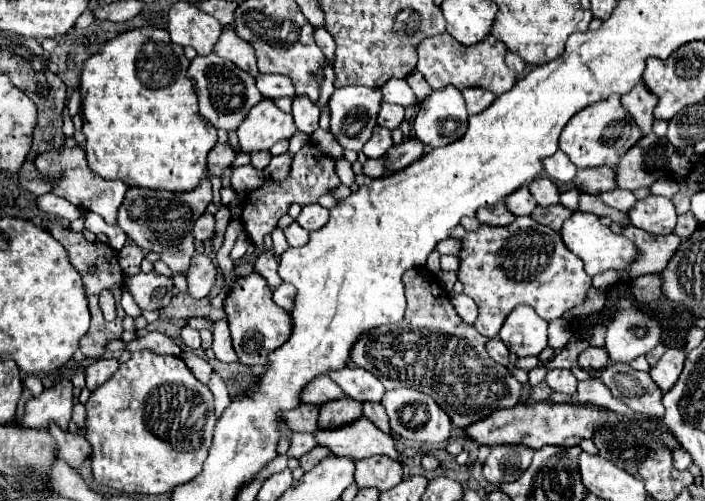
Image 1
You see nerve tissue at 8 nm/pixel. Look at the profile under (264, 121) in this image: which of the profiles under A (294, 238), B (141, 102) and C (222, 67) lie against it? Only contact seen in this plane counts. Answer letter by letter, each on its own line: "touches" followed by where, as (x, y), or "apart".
A: apart
B: apart
C: touches (247, 112)

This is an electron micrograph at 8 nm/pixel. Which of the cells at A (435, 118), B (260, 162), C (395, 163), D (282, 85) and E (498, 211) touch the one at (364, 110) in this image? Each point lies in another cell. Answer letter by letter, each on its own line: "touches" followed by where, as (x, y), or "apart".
A: apart
B: apart
C: apart
D: apart
E: apart

